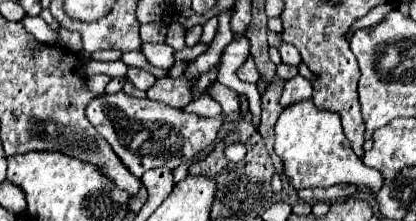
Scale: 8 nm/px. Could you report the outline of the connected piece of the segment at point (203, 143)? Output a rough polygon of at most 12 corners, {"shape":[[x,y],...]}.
{"shape":[[217,80],[222,113],[200,117],[116,95],[86,119],[136,177],[194,159],[239,110]]}

